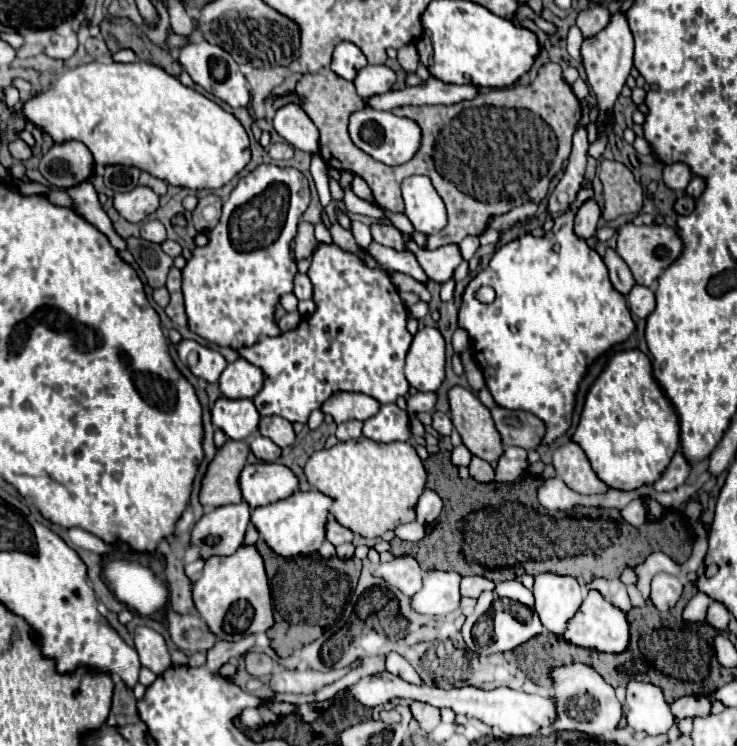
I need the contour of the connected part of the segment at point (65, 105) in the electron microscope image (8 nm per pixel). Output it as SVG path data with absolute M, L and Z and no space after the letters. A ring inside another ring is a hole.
M151 62L81 64L61 74L51 90L33 96L23 110L25 116L35 126L43 126L55 142L81 140L93 154L99 168L105 164L129 164L139 170L147 170L151 176L157 176L173 186L191 190L221 188L251 160L249 136L237 116L223 110L217 102L197 90L183 86L179 78L167 74L161 66Z

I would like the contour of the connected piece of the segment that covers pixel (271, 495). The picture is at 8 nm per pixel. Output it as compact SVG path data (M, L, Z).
M277 462L247 464L239 484L241 484L243 500L253 510L259 506L273 504L277 500L285 500L299 488L299 480L293 474L293 470Z

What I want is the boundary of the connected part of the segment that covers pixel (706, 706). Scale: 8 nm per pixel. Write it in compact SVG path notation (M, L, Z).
M683 696L671 702L671 712L677 718L685 716L707 716L711 710L711 704L705 696Z

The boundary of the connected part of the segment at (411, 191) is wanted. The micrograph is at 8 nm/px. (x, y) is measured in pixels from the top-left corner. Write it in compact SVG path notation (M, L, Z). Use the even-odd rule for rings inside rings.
M409 176L401 184L405 216L411 220L415 232L435 234L447 224L445 204L431 186L427 176Z

